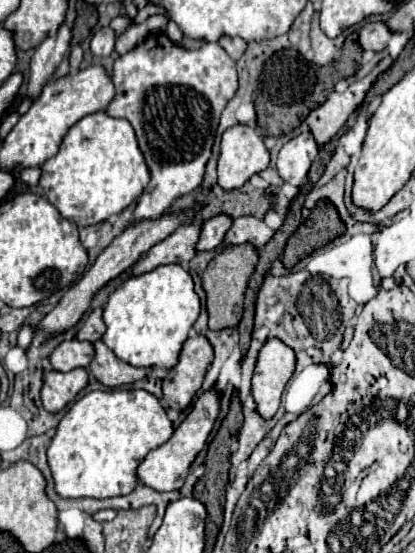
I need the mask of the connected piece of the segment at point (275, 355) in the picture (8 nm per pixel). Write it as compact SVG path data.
M268 339L260 349L252 377L252 395L258 403L258 413L270 419L280 405L282 391L296 367L296 353L280 339Z

